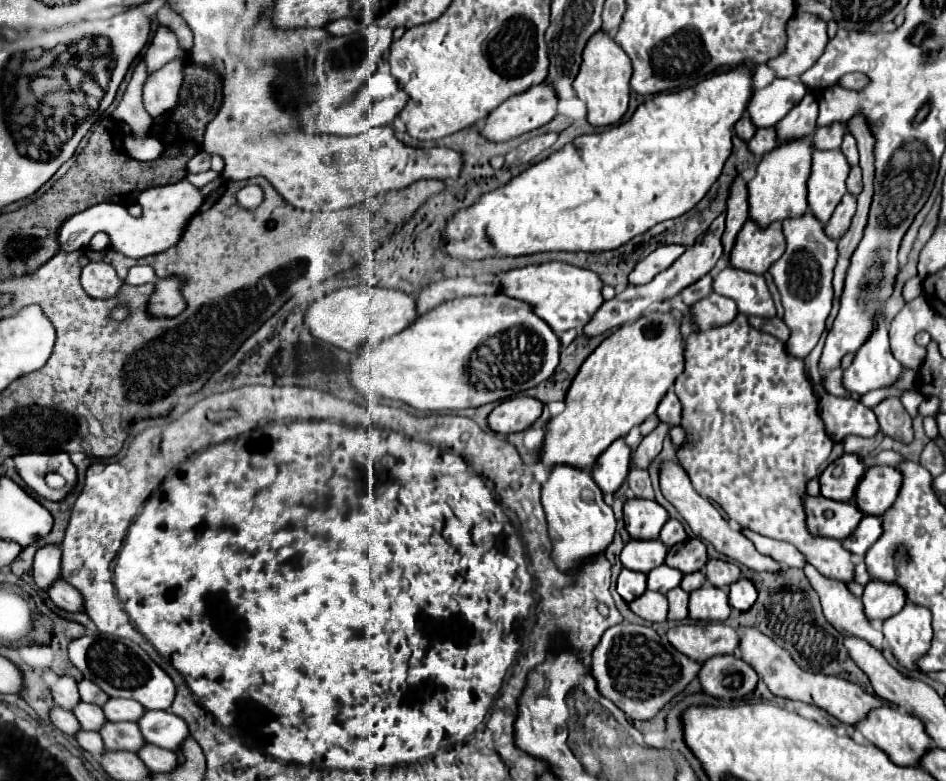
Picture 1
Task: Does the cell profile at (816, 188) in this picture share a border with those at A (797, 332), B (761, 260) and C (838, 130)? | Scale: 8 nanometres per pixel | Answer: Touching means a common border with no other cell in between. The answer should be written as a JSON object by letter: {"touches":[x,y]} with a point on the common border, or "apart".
{"A":{"touches":[815,218]},"B":"apart","C":{"touches":[826,149]}}

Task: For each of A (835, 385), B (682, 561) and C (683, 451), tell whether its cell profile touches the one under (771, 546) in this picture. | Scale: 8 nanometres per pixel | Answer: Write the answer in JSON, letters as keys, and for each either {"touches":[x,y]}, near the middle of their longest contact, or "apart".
{"A":"apart","B":"apart","C":{"touches":[779,540]}}

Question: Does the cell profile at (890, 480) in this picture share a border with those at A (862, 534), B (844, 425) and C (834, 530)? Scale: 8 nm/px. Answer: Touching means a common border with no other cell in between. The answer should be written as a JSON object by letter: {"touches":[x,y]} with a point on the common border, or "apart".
{"A":{"touches":[874,515]},"B":"apart","C":{"touches":[858,507]}}

